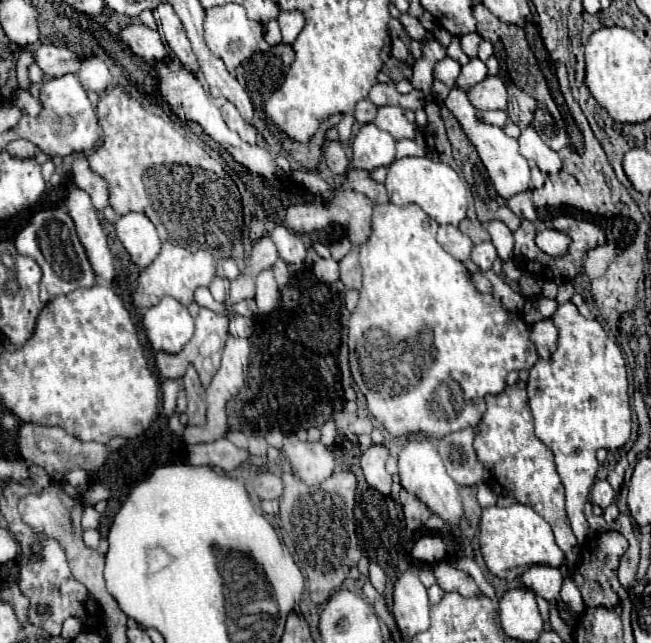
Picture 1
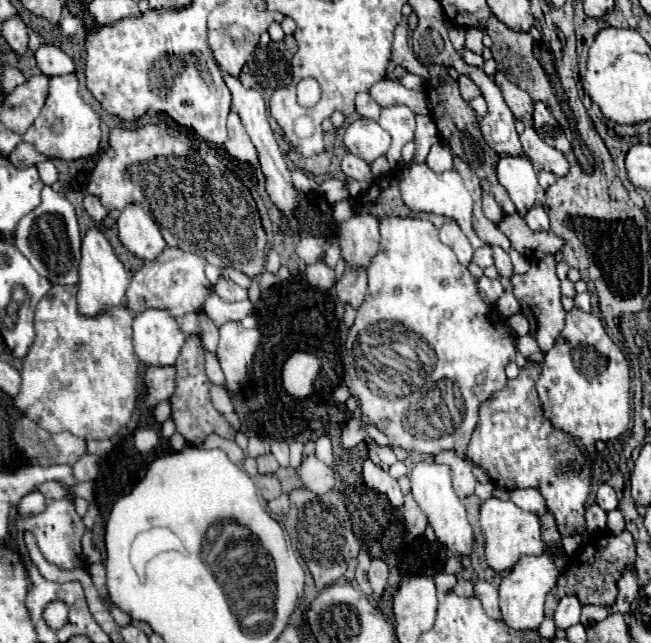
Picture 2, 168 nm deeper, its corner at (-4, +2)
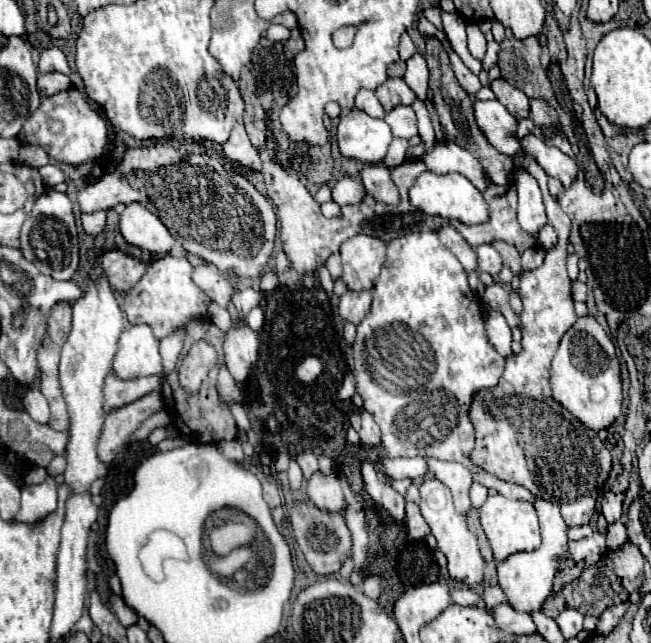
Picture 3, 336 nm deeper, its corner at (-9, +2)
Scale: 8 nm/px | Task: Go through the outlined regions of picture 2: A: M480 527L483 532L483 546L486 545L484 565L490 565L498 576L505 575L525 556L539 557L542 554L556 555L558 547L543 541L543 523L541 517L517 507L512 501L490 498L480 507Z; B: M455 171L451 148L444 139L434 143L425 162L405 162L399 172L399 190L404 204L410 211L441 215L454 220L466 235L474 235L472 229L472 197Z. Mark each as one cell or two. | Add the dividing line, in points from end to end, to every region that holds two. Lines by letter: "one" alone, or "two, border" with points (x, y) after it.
A: one
B: two, border (425, 161), (436, 172), (453, 168)

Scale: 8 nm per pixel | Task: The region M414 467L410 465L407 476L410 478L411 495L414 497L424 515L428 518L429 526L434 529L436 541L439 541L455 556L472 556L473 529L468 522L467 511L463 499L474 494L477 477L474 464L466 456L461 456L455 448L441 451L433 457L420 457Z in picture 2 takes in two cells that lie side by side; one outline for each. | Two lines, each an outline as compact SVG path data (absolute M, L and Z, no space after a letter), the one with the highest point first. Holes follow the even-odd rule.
M455 448L441 451L433 456L436 463L447 464L453 472L452 485L455 493L463 500L468 495L474 494L477 477L475 477L474 464L466 456L461 456Z
M420 457L414 467L410 465L407 476L410 478L411 495L414 497L424 515L428 518L429 526L434 529L436 541L439 541L455 556L472 556L473 529L468 522L467 511L463 500L455 493L452 485L453 472L447 464L436 463L432 457Z

